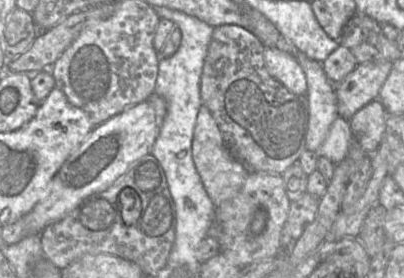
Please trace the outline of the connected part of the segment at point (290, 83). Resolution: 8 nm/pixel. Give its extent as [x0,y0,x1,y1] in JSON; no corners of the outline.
[264,48,307,95]

